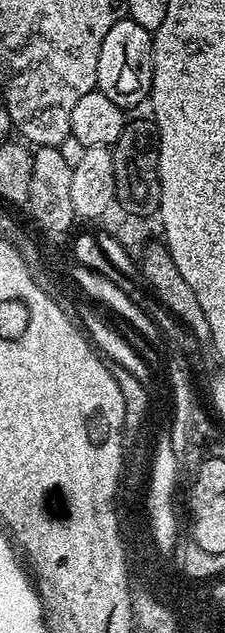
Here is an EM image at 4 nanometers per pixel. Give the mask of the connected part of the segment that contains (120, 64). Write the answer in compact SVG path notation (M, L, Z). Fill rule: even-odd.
M123 16L103 36L103 48L99 48L97 65L97 89L111 104L122 108L137 106L150 97L153 88L153 35L135 20Z

